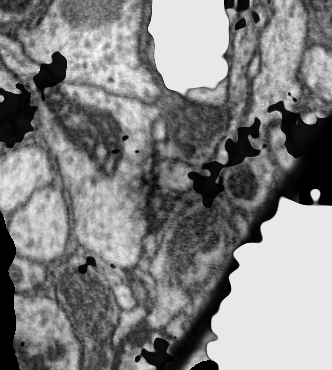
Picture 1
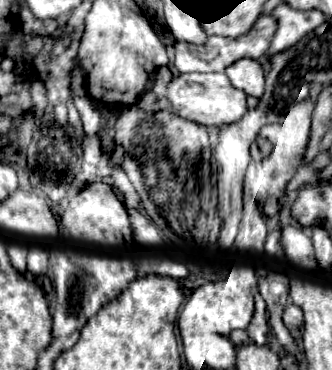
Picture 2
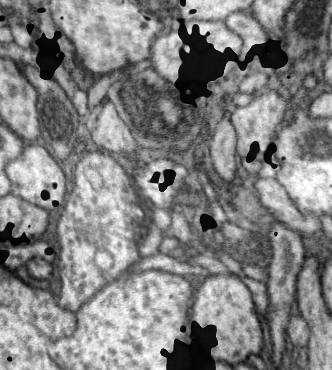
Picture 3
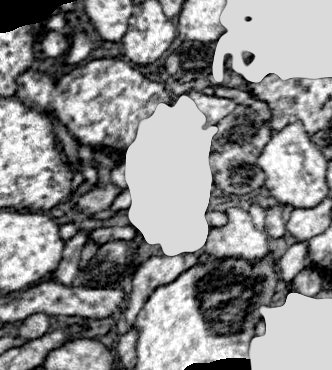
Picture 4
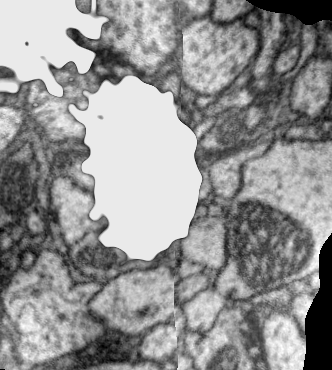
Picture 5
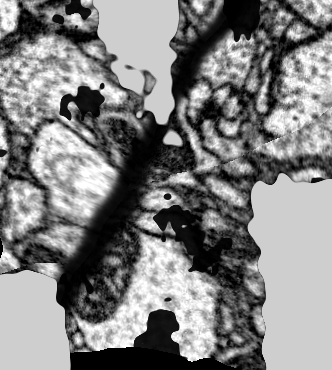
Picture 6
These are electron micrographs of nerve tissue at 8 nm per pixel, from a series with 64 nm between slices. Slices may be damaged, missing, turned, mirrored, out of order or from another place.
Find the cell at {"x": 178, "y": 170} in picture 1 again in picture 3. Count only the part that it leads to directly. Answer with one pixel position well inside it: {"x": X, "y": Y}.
{"x": 181, "y": 229}

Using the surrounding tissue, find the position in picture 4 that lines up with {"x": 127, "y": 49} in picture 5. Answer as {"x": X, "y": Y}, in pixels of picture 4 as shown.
{"x": 51, "y": 164}

